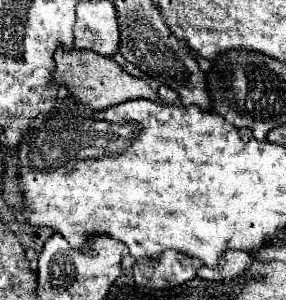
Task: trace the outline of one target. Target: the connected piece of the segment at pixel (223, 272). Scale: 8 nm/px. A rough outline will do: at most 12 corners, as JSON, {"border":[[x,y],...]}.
{"border":[[225,251],[219,267],[201,267],[197,277],[229,281],[243,275],[253,257],[247,251]]}

